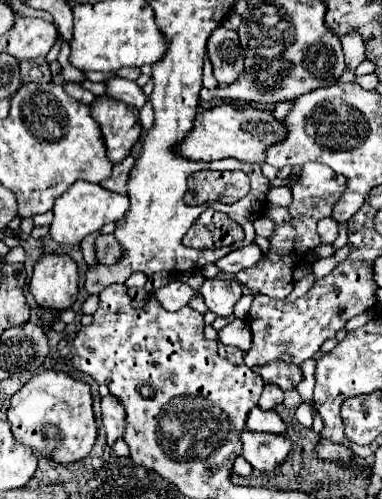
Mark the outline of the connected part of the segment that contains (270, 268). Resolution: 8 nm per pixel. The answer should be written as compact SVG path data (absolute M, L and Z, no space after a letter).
M316 162L304 164L298 182L294 182L294 186L292 186L294 200L288 206L292 222L276 226L276 230L270 238L272 252L268 256L262 256L256 262L256 266L238 272L236 280L244 288L248 288L252 294L266 294L274 300L284 300L292 292L292 272L294 272L294 268L302 262L304 252L314 250L320 242L320 236L316 232L318 220L330 216L332 204L340 198L342 190L344 190L344 176L332 172L332 168L328 168L324 164L316 164Z

